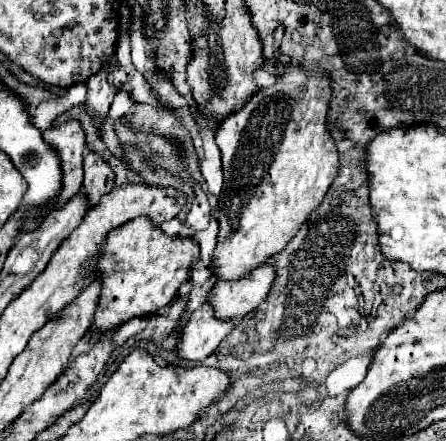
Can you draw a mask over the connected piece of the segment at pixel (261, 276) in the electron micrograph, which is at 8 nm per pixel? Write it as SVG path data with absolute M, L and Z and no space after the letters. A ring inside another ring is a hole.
M264 264L238 282L216 282L210 292L208 302L214 306L216 318L244 318L248 312L256 310L260 302L270 294L272 282L276 278L274 266Z

